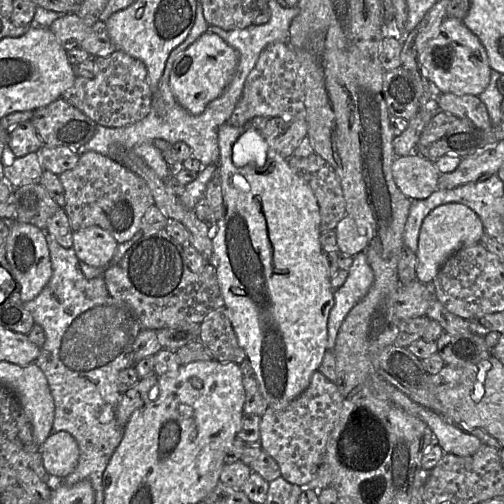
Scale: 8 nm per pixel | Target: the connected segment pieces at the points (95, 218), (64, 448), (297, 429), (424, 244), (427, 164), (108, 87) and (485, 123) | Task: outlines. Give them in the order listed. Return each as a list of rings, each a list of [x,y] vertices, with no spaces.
[[[94,151],[79,155],[75,168],[59,175],[65,190],[64,211],[73,231],[98,226],[109,232],[118,244],[130,240],[141,231],[142,219],[155,204],[151,190],[143,179],[121,163]]]
[[[66,431],[52,432],[39,447],[46,471],[56,478],[64,478],[77,466],[79,446]]]
[[[317,370],[313,373],[308,388],[285,409],[275,410],[268,407],[261,416],[262,449],[277,462],[281,477],[287,482],[302,486],[314,479],[342,407],[342,396],[337,385]]]
[[[447,203],[433,209],[424,219],[418,241],[416,278],[431,285],[444,262],[463,247],[480,243],[485,233],[479,216],[460,203]]]
[[[416,153],[396,157],[392,174],[398,188],[411,200],[426,199],[439,186],[440,173],[435,164]]]
[[[120,50],[94,60],[95,76],[91,79],[76,77],[73,87],[61,98],[82,111],[97,125],[105,127],[124,127],[146,118],[152,109],[153,92],[145,64]]]
[[[438,93],[435,103],[439,110],[461,118],[478,129],[492,128],[487,108],[478,96]]]

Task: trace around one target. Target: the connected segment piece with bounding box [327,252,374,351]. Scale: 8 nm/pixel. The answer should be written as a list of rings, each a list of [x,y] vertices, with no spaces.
[[[365,252],[353,257],[347,279],[334,291],[334,305],[328,317],[327,350],[333,351],[340,327],[351,309],[368,293],[374,273]]]

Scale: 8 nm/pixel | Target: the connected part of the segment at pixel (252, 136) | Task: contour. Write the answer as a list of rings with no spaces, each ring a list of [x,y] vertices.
[[[250,128],[233,146],[233,163],[236,166],[262,167],[267,160],[268,150],[265,138],[256,129]]]

